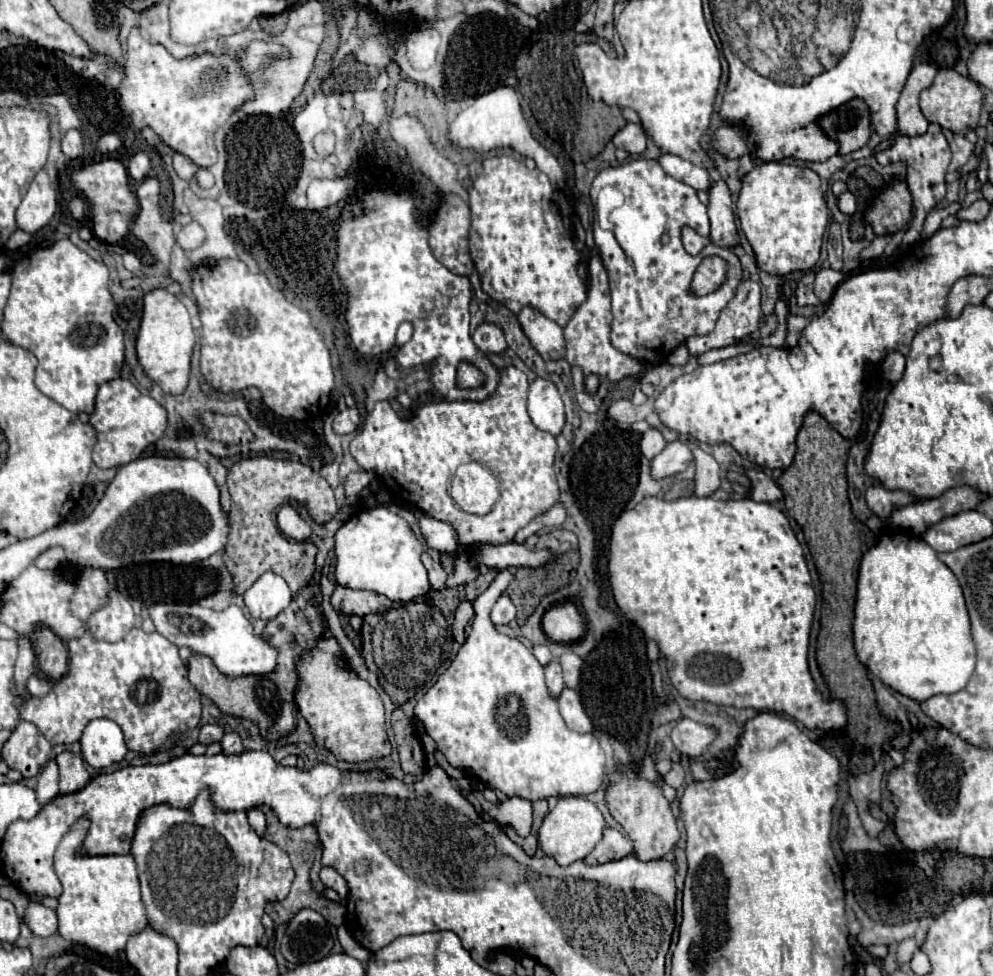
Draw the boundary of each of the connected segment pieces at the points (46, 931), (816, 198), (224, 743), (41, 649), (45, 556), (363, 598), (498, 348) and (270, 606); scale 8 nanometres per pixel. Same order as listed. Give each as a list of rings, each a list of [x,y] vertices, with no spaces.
[[[31,901],[25,909],[23,921],[33,931],[33,935],[37,935],[37,937],[51,937],[53,933],[57,933],[57,915],[55,915],[55,911],[47,909],[41,903]]]
[[[779,161],[755,165],[741,177],[737,219],[755,251],[759,269],[775,275],[787,275],[795,269],[811,269],[819,259],[823,233],[829,223],[819,175],[809,167]]]
[[[225,733],[225,737],[221,739],[221,747],[223,747],[223,755],[237,755],[243,753],[243,743],[241,737],[237,733]]]
[[[39,627],[35,631],[35,647],[37,647],[37,663],[39,663],[39,673],[51,679],[59,679],[67,671],[67,647],[63,641],[49,631],[47,627]]]
[[[53,547],[53,549],[47,549],[45,553],[41,553],[41,555],[37,557],[35,565],[41,567],[41,569],[57,569],[57,567],[61,567],[65,561],[67,561],[65,551],[63,551],[61,547]]]
[[[337,587],[331,601],[337,611],[343,611],[347,615],[359,615],[359,617],[365,617],[367,613],[385,613],[391,609],[391,601],[385,595],[365,589]]]
[[[481,323],[473,333],[473,341],[483,353],[503,353],[507,349],[503,331],[495,323]]]
[[[277,573],[261,575],[247,591],[245,605],[255,619],[273,619],[277,617],[291,601],[291,589],[283,577]]]

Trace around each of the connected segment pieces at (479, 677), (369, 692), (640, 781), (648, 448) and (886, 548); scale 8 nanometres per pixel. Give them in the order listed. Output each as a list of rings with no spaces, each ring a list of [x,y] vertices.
[[[511,567],[497,571],[489,589],[473,601],[473,629],[461,645],[451,667],[417,701],[415,717],[423,723],[427,735],[437,743],[437,749],[453,767],[479,777],[481,781],[489,783],[489,787],[503,791],[507,797],[537,801],[547,797],[595,793],[607,781],[607,759],[599,745],[599,739],[593,733],[581,735],[567,729],[559,715],[557,699],[547,691],[541,663],[519,639],[501,635],[489,619],[491,607],[507,589],[513,573],[515,569]]]
[[[335,637],[319,639],[317,647],[297,661],[299,687],[295,703],[299,713],[307,719],[313,741],[331,751],[337,761],[357,763],[387,757],[389,741],[385,731],[385,715],[379,693],[357,677],[343,659],[343,649]]]
[[[615,767],[615,771],[609,775],[609,789],[607,789],[607,807],[615,821],[623,827],[625,835],[633,843],[633,853],[641,861],[653,861],[665,857],[675,843],[679,841],[679,829],[675,823],[675,817],[671,813],[669,801],[661,795],[661,789],[649,781],[645,781],[639,773],[623,773],[621,767]]]
[[[651,427],[649,431],[643,433],[641,437],[641,451],[647,459],[653,459],[657,453],[661,453],[661,449],[665,447],[665,439],[663,439],[663,433],[655,427]]]
[[[895,533],[882,537],[875,547],[863,553],[857,579],[853,635],[859,661],[885,685],[919,703],[941,693],[961,691],[975,669],[975,643],[971,639],[969,615],[959,581],[953,571],[939,561],[937,551],[913,535]]]

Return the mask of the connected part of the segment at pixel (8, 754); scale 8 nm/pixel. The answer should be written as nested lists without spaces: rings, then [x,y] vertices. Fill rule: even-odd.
[[[21,721],[13,735],[3,745],[3,761],[23,773],[23,777],[35,777],[47,763],[51,743],[29,721]]]

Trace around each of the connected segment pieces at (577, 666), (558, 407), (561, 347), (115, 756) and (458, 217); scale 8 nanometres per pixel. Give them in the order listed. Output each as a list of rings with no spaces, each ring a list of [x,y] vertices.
[[[563,653],[561,655],[561,667],[563,667],[563,677],[569,689],[577,689],[579,687],[579,677],[581,677],[581,665],[583,659],[575,653]]]
[[[537,377],[529,387],[529,417],[535,427],[559,435],[565,425],[565,411],[561,395],[553,381]]]
[[[525,307],[519,311],[519,323],[529,337],[531,345],[539,351],[539,355],[545,361],[561,359],[565,355],[565,339],[563,339],[563,327],[559,327],[555,321],[547,319],[533,307]]]
[[[93,719],[81,737],[81,751],[91,767],[109,767],[127,753],[123,733],[111,719]]]
[[[445,195],[429,229],[429,245],[439,263],[457,275],[471,275],[469,255],[469,207],[459,195]]]

